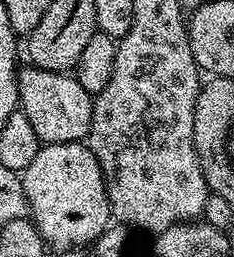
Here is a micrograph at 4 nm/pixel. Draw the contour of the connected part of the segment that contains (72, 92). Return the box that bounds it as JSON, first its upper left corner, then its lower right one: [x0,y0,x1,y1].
[17,66,94,144]

